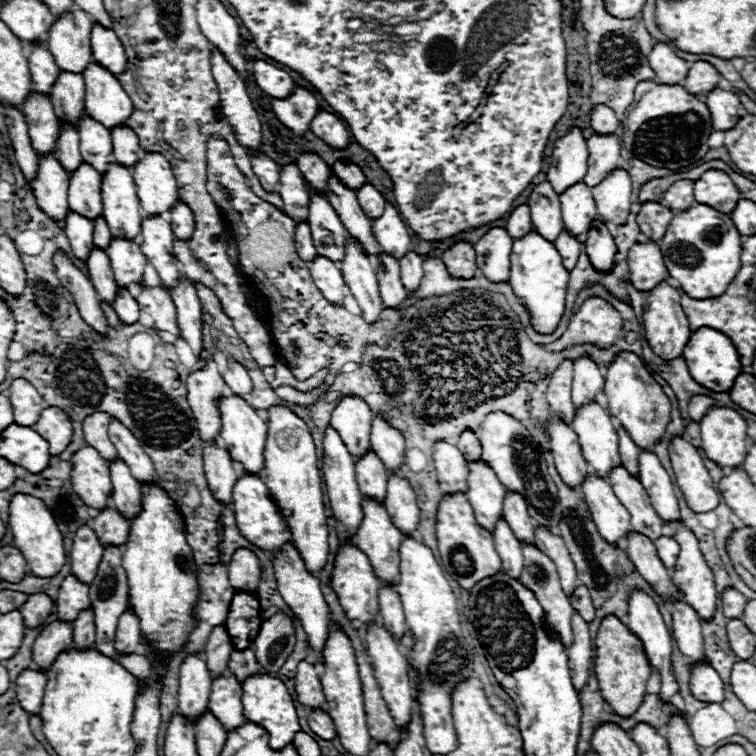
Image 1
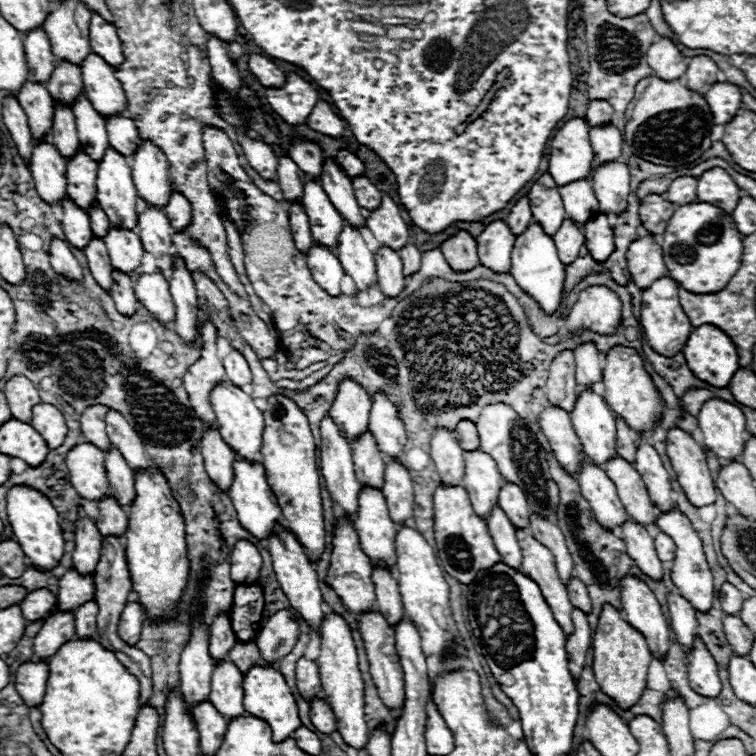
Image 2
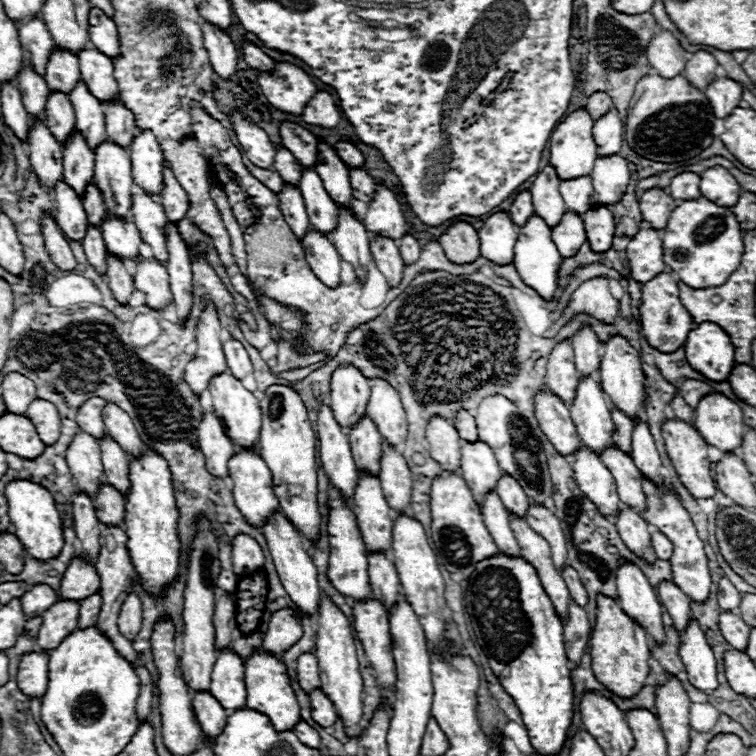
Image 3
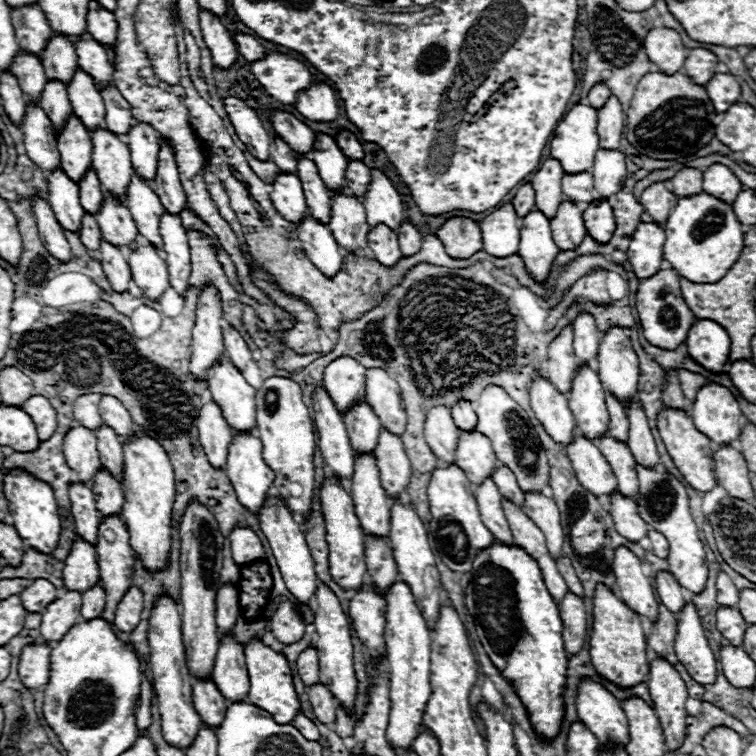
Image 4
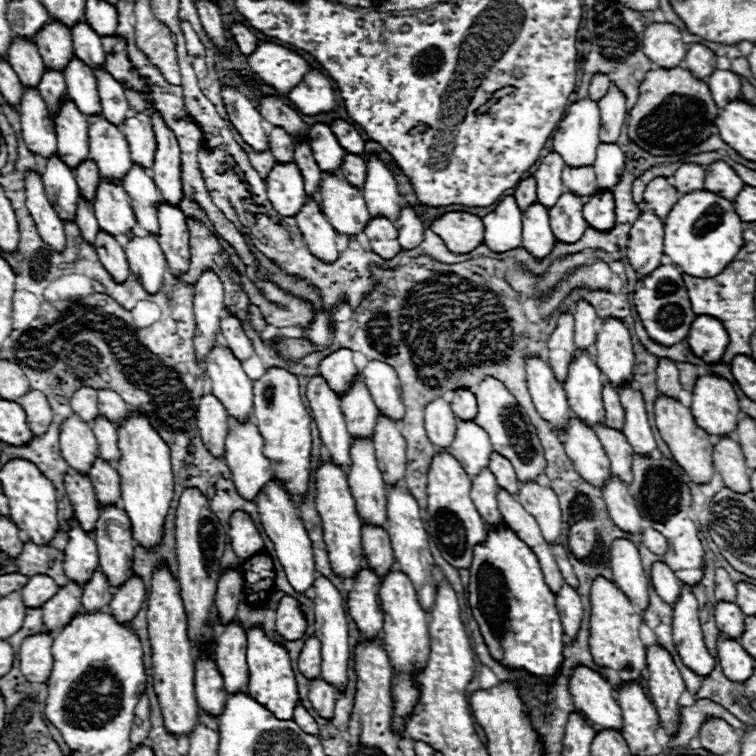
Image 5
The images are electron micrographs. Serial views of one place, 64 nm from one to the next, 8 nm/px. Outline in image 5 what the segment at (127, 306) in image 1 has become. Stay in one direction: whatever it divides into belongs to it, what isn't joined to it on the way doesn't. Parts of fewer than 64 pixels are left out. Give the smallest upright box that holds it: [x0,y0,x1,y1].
[94,230,130,282]

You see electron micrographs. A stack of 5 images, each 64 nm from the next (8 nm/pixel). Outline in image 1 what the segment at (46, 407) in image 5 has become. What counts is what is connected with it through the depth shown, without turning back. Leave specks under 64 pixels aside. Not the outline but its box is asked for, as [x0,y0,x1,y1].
[34,406,72,454]

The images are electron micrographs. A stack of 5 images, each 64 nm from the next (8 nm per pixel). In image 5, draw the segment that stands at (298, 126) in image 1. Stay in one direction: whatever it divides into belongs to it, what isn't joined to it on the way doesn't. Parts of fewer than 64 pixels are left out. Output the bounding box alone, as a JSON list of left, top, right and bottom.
[248,40,308,96]

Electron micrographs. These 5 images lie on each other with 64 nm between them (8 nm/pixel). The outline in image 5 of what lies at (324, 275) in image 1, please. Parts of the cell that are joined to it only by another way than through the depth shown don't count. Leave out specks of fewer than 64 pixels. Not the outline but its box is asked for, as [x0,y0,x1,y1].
[296,196,338,260]

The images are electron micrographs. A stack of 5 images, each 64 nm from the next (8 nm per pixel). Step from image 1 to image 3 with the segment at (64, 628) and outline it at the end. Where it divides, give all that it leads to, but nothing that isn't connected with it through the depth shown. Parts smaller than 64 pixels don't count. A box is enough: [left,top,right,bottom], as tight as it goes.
[38,600,78,650]

